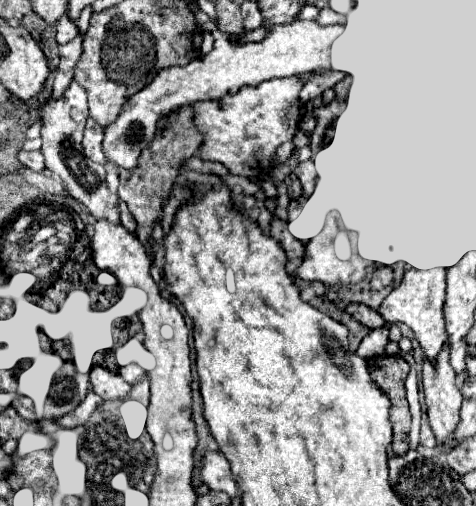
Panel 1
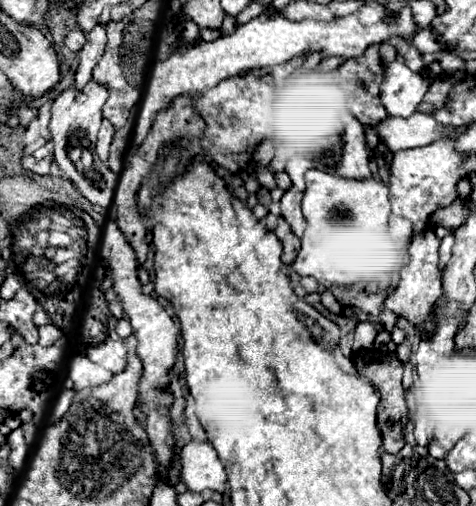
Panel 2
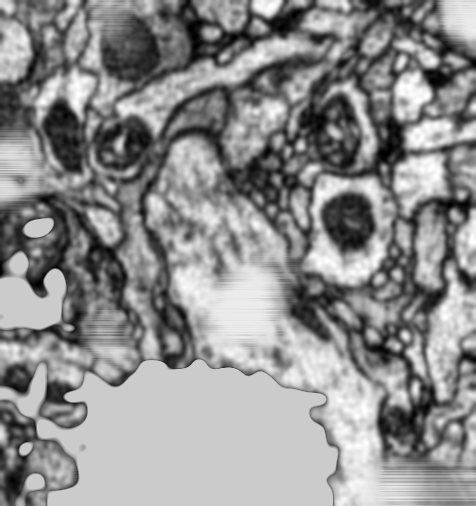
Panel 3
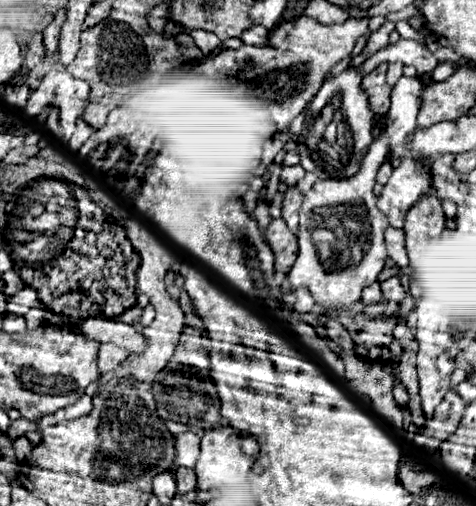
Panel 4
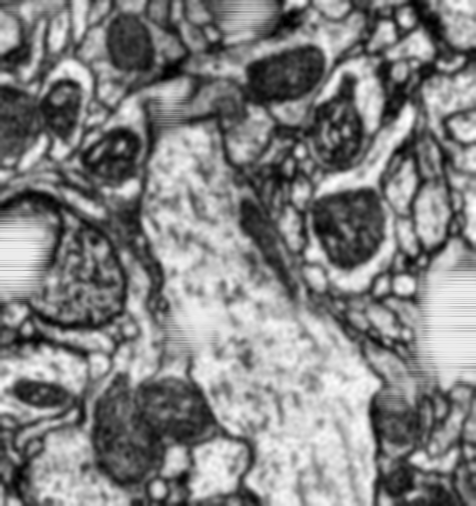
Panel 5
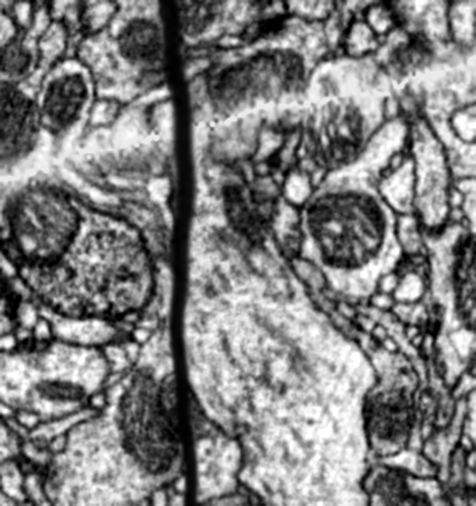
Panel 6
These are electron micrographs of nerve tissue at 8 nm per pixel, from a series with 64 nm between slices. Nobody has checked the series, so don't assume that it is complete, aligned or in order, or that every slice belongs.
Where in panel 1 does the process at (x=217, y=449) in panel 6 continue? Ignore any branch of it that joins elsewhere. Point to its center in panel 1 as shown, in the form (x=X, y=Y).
(x=215, y=471)

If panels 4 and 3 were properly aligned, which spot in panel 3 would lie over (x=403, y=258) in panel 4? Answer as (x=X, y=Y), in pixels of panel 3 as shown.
(x=410, y=249)

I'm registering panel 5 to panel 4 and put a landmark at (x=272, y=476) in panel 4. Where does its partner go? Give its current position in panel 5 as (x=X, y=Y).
(x=265, y=485)

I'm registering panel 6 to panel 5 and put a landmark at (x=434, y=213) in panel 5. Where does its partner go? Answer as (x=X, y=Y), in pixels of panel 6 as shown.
(x=434, y=212)

